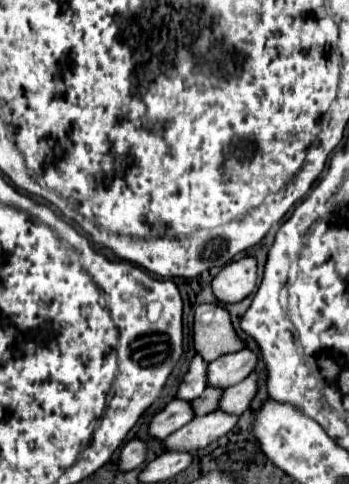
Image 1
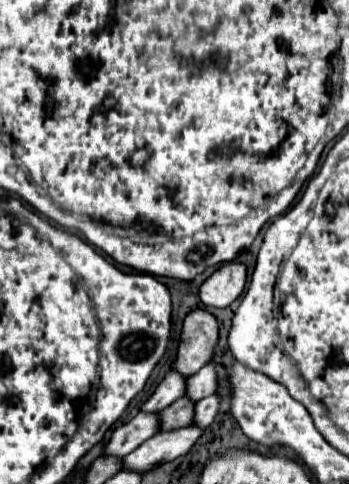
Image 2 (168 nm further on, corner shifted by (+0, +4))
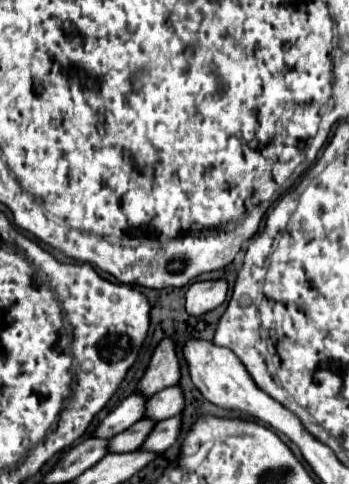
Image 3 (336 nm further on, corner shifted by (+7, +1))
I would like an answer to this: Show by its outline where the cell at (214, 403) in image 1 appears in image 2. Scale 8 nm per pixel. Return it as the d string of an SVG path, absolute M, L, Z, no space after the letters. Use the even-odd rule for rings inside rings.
M185 397L177 399L167 409L159 411L159 431L173 431L173 429L191 425L193 409L195 409L195 403L191 403L189 399Z

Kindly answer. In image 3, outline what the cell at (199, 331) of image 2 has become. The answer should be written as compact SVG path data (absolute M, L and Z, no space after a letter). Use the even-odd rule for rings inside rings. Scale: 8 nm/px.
M164 338L156 346L150 366L138 384L138 390L144 396L152 396L178 382L180 382L180 362L176 354L176 342L172 338Z

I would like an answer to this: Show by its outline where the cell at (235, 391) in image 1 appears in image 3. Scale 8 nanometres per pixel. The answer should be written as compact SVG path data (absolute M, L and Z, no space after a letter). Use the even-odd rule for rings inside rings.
M172 416L170 420L158 422L158 426L152 430L152 434L148 436L148 440L142 444L144 448L152 448L156 452L164 452L168 450L172 444L176 444L178 436L182 432L182 416Z

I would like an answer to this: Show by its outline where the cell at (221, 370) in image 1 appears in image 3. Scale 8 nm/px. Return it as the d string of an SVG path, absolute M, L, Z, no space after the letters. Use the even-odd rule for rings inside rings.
M176 384L170 388L160 390L158 394L154 394L152 398L148 398L146 404L146 418L152 420L166 420L172 418L176 414L180 414L186 408L186 398L184 398L184 390Z

